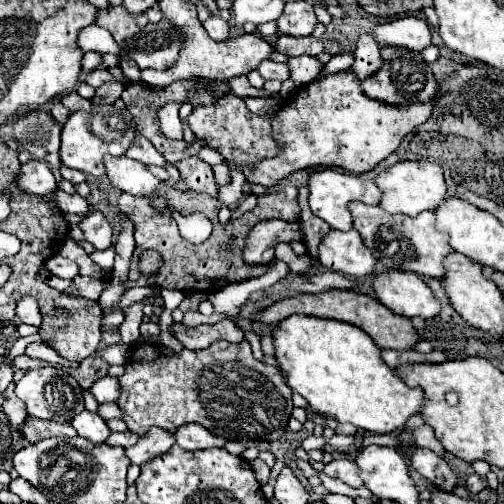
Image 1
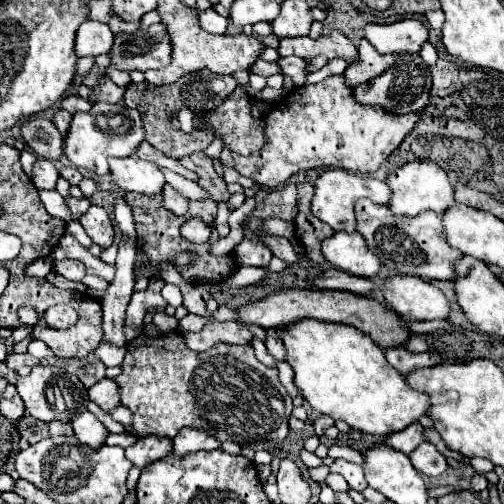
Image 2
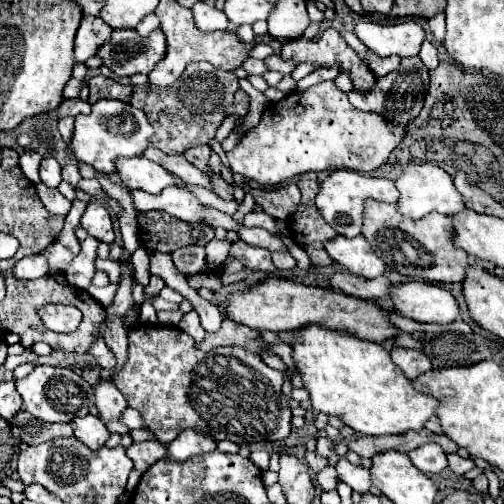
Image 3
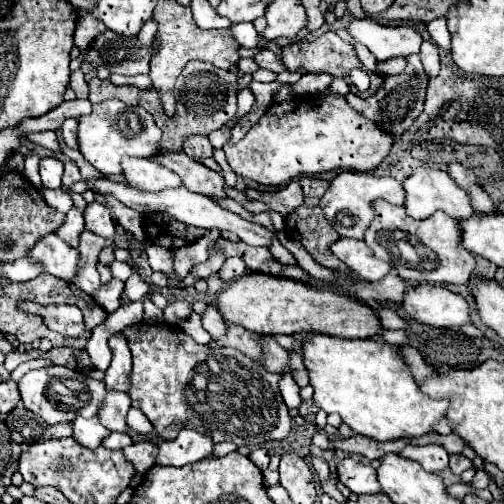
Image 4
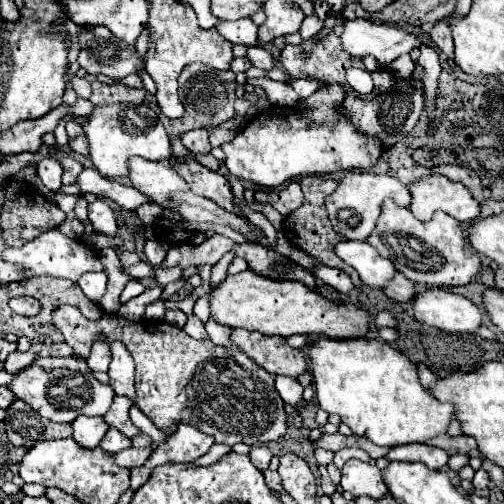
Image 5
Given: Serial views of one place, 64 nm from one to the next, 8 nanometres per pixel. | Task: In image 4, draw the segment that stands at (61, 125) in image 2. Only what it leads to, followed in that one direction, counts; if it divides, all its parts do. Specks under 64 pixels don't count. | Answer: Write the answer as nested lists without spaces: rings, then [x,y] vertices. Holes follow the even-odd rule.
[[[68,118],[62,122],[60,130],[62,130],[62,138],[64,138],[64,144],[70,146],[70,148],[76,148],[76,128],[78,128],[78,120],[74,118]]]

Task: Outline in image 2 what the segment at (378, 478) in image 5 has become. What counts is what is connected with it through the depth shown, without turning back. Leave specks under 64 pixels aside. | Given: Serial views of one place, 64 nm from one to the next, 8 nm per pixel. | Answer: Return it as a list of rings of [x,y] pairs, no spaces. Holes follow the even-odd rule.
[[[334,460],[330,464],[330,472],[336,472],[336,474],[344,476],[344,480],[348,482],[348,486],[352,490],[362,492],[368,486],[366,480],[364,480],[364,470],[358,464],[352,464],[352,462],[346,462],[346,460]]]

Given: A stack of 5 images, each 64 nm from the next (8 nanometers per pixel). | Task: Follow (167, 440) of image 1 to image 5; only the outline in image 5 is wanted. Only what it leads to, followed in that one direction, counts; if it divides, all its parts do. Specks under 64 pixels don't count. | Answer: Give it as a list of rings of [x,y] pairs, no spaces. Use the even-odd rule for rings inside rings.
[[[146,446],[146,448],[126,448],[122,452],[116,454],[116,464],[124,466],[124,468],[136,468],[136,466],[144,466],[144,462],[148,460],[148,456],[152,454],[152,448]]]

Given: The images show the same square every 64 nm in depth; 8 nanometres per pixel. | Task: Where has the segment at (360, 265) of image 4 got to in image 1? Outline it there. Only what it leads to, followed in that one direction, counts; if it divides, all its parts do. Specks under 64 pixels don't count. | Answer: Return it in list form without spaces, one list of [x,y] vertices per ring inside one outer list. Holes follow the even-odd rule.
[[[330,230],[320,240],[318,262],[348,278],[364,278],[374,272],[376,258],[368,252],[356,230]]]

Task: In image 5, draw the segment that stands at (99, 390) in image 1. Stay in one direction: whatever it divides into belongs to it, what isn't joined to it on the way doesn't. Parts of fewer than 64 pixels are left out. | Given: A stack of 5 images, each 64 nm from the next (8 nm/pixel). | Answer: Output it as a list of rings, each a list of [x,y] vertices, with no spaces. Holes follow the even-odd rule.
[[[114,396],[110,410],[108,410],[102,418],[104,418],[104,422],[106,422],[108,426],[120,430],[120,432],[122,432],[124,436],[128,436],[128,438],[134,438],[140,430],[138,430],[138,428],[130,422],[130,418],[128,418],[128,408],[130,408],[130,404],[132,404],[130,398],[126,398],[126,396]]]

